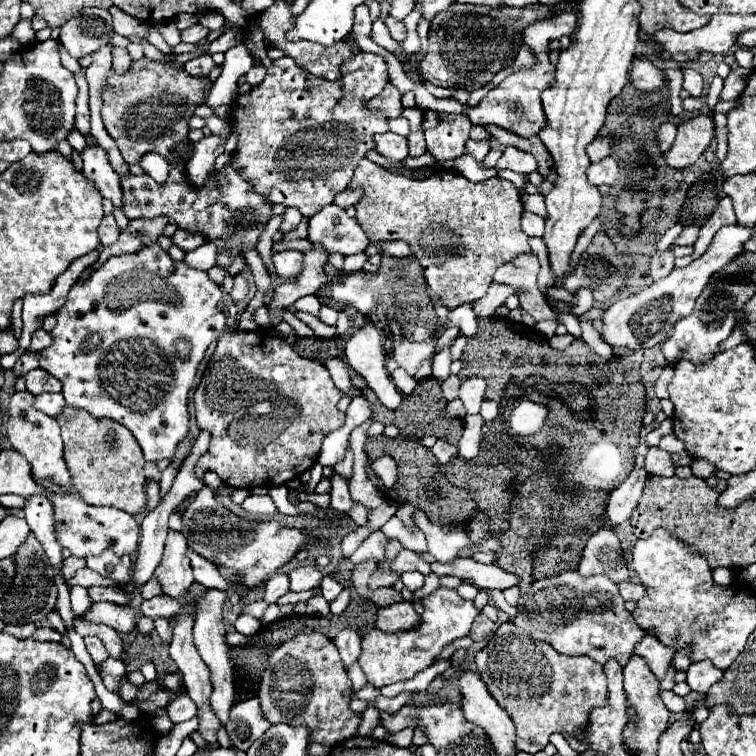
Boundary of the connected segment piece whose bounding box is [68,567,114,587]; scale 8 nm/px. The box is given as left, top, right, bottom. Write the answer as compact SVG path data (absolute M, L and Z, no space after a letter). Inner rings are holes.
M88 567L80 569L70 581L68 581L68 587L72 585L82 585L82 587L92 587L92 585L102 585L102 587L114 587L114 581L112 579L106 579L106 577L100 577L98 573L90 571Z

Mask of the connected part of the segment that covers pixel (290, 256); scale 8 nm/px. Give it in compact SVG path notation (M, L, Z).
M282 251L282 253L272 255L272 263L278 275L290 281L290 279L298 279L298 273L302 273L304 255L300 251Z

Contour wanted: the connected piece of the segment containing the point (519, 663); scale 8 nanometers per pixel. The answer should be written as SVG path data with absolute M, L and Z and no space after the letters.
M502 623L494 637L488 641L488 645L476 655L476 669L490 691L490 695L502 705L502 709L510 715L510 719L516 725L516 747L526 753L538 753L542 747L546 747L548 737L552 733L566 731L574 735L578 727L584 727L588 721L588 713L592 707L606 705L606 675L602 671L602 665L590 661L590 657L570 657L554 651L548 643L530 639L522 629L518 629L514 623Z

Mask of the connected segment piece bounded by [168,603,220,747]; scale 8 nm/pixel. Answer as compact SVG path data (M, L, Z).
M190 603L188 607L184 607L182 611L180 611L180 619L178 619L178 625L174 627L174 637L172 637L172 641L170 641L170 647L168 647L168 651L170 651L170 657L174 659L174 663L178 665L178 669L180 669L180 673L182 673L182 677L184 677L184 685L186 685L186 691L188 691L188 695L190 695L190 699L196 703L196 707L198 707L198 713L196 713L196 717L198 717L198 721L200 721L200 733L202 733L202 737L210 743L210 745L214 745L216 747L216 729L218 729L218 717L214 715L214 711L210 711L210 695L212 695L212 683L210 683L210 675L208 675L208 667L206 667L206 663L200 659L200 655L198 655L198 651L196 651L196 647L194 647L194 641L192 641L192 625L194 625L194 617L192 615L188 615L190 611L192 611L192 607L194 607L194 603Z

